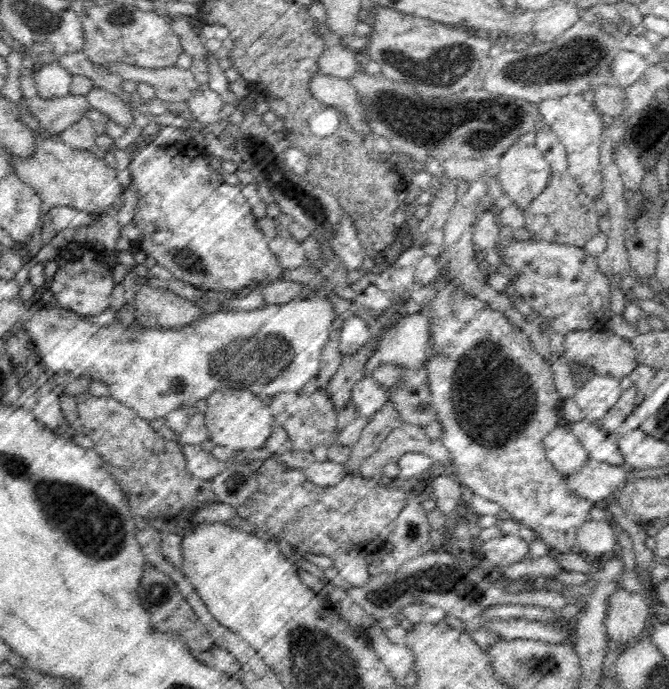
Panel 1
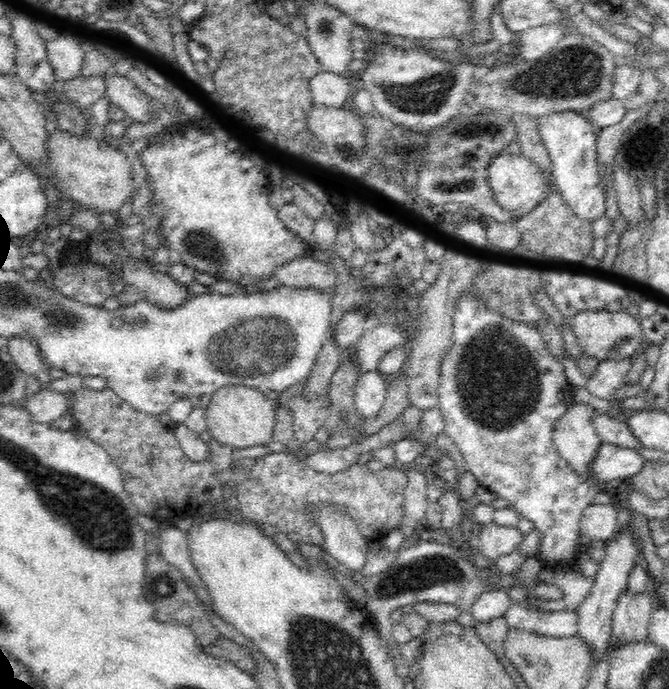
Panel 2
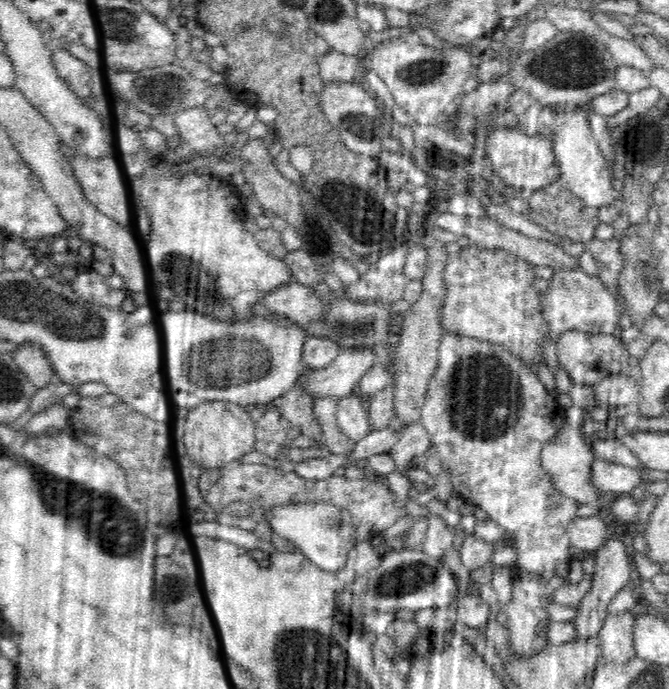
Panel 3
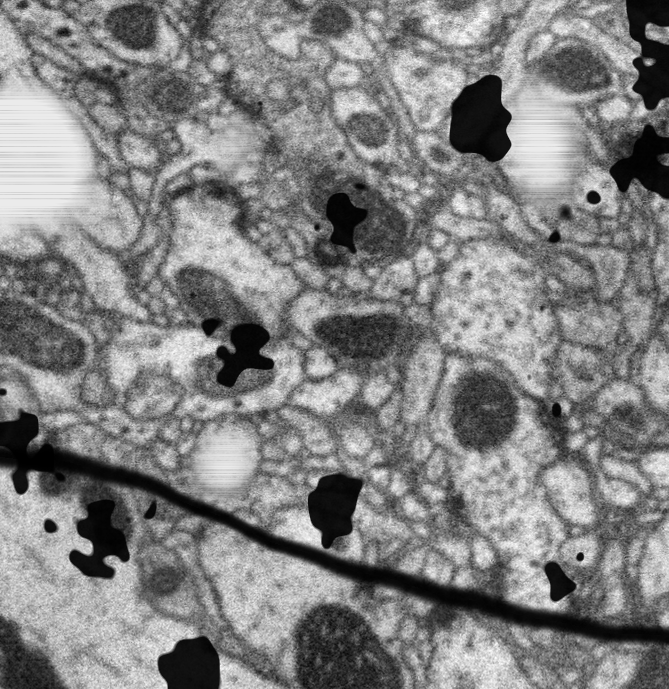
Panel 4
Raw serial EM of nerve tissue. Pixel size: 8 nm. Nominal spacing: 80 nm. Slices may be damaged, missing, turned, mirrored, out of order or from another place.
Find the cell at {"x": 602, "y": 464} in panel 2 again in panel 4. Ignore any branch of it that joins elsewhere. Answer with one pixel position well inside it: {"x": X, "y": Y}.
{"x": 614, "y": 495}

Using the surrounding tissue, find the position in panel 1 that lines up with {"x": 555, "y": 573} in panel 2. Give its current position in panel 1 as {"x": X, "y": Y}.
{"x": 551, "y": 583}

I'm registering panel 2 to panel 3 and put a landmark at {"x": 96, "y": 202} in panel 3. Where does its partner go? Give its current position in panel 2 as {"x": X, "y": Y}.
{"x": 83, "y": 197}

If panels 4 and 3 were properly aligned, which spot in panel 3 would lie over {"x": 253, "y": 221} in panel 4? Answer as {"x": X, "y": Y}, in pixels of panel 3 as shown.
{"x": 247, "y": 212}

